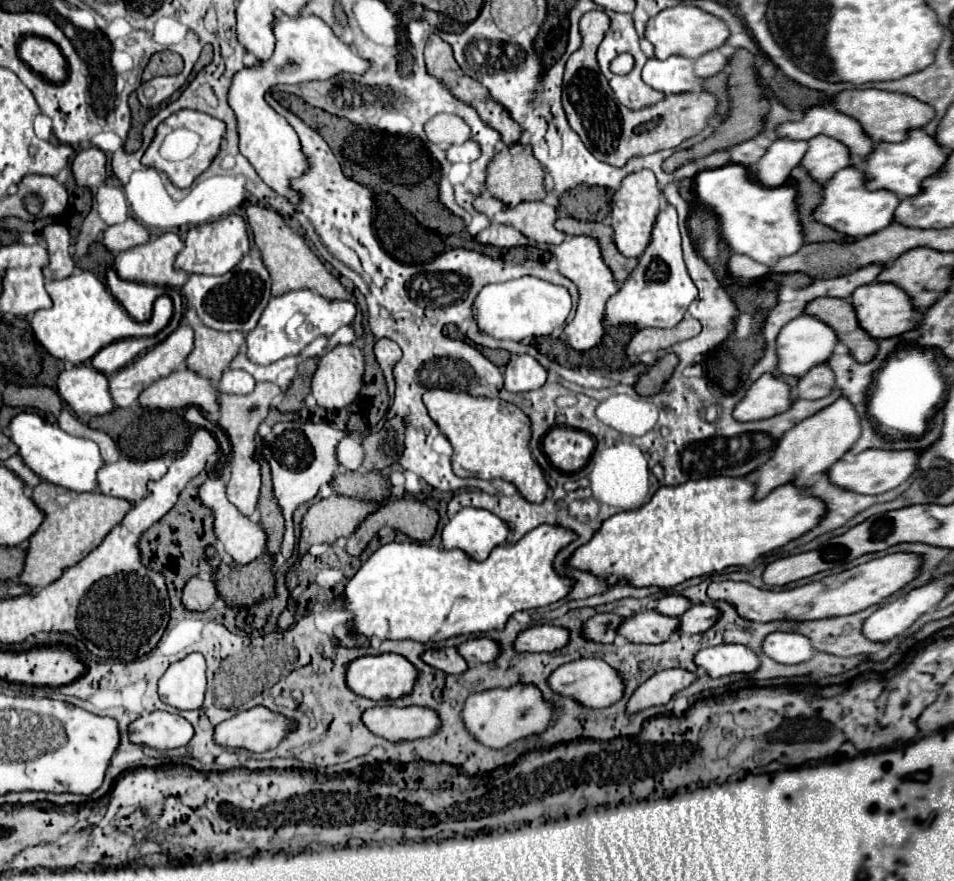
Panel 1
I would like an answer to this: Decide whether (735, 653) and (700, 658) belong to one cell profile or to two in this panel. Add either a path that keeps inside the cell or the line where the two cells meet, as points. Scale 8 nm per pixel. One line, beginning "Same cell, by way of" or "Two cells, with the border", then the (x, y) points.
Same cell, by way of (722, 665)

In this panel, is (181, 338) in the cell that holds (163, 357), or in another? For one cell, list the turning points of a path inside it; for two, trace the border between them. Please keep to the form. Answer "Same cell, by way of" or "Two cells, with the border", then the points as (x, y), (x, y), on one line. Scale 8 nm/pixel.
Same cell, by way of (173, 350)

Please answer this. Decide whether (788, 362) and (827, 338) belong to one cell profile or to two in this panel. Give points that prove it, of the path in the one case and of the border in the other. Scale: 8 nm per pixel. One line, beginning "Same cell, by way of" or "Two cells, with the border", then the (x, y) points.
Same cell, by way of (807, 355)

